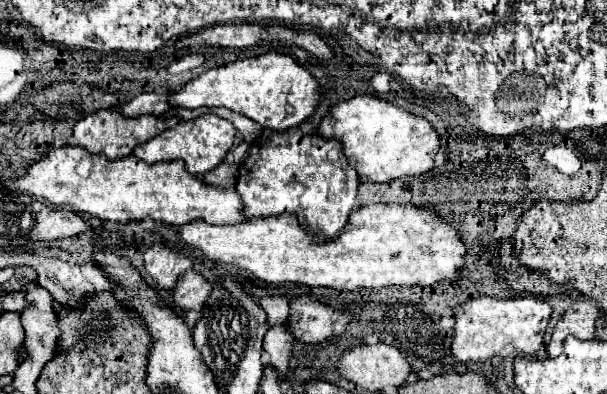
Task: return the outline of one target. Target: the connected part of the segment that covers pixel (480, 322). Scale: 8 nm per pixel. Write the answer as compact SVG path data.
M480 296L454 308L454 340L452 356L456 362L484 362L502 354L504 348L514 348L522 356L534 356L542 346L542 336L548 326L552 308L538 298L490 298Z

